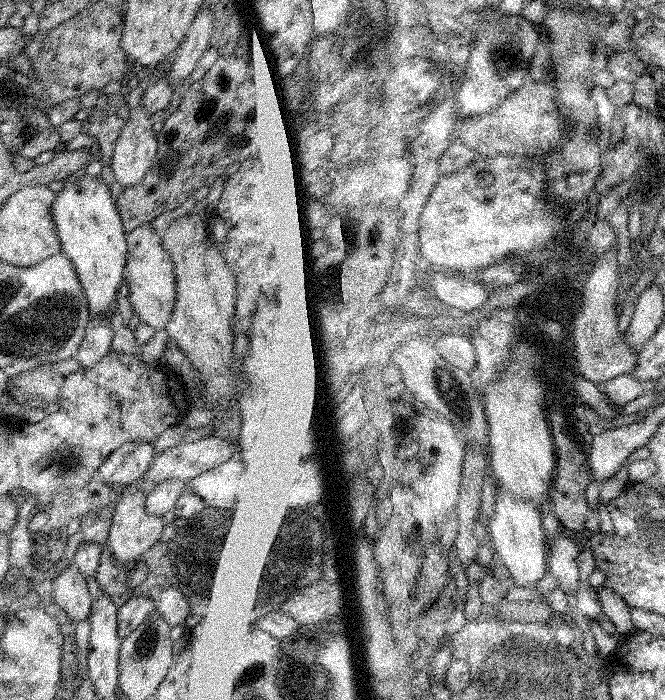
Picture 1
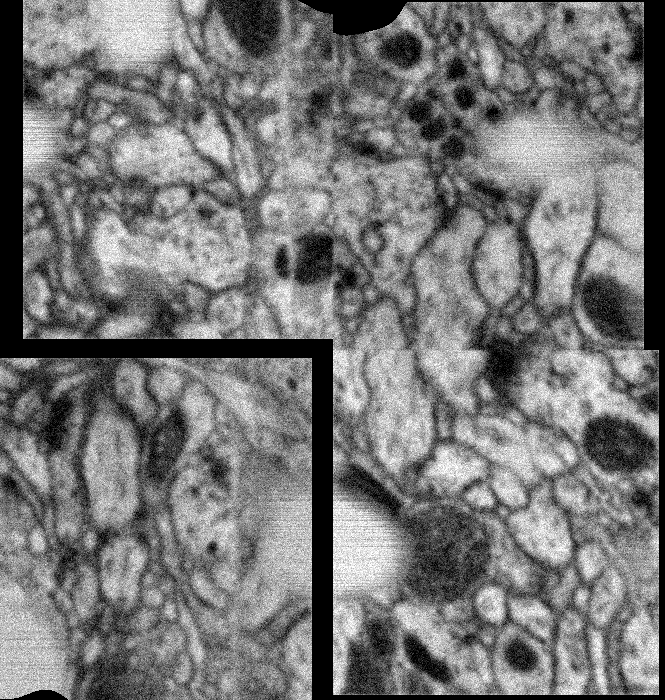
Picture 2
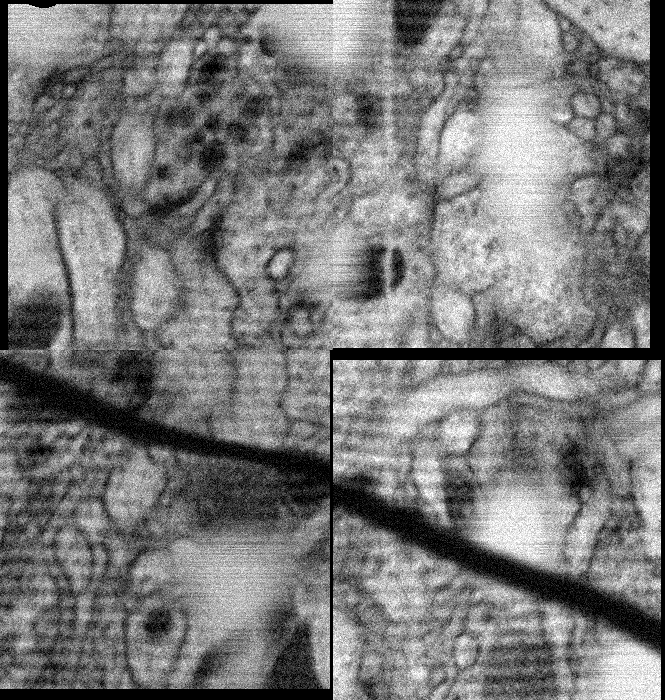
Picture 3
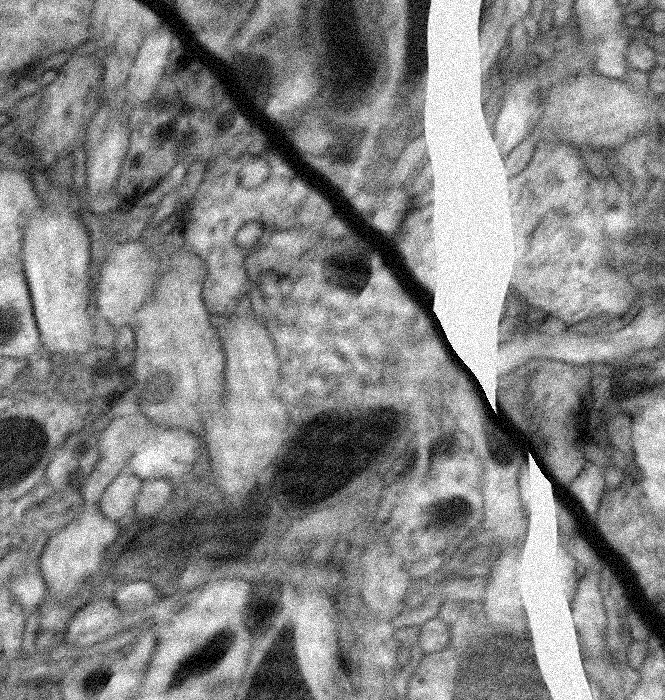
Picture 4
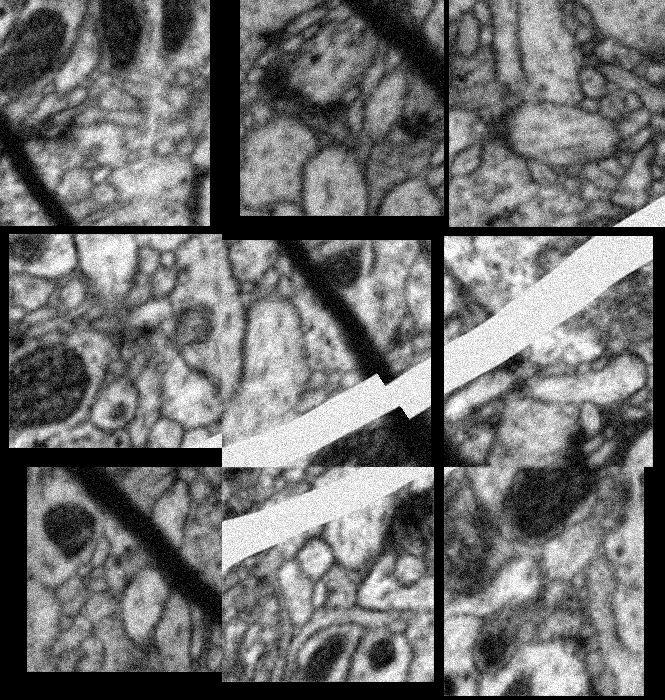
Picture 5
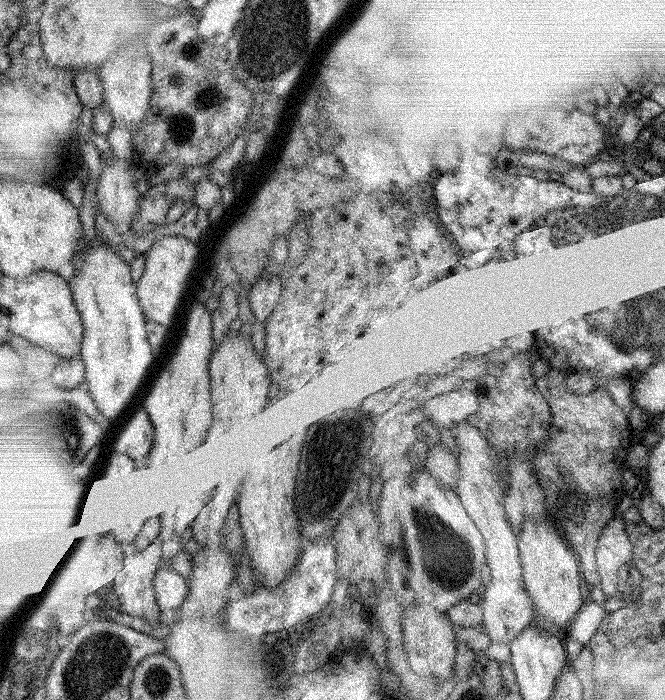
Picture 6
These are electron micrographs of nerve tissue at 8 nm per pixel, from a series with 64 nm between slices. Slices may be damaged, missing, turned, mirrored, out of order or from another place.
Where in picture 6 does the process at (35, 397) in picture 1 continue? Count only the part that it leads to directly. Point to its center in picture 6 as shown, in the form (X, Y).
(39, 364)

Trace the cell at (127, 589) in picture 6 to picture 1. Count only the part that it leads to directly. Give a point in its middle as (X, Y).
(133, 533)

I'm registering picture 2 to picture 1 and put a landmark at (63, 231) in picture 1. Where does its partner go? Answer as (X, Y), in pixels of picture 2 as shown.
(594, 206)

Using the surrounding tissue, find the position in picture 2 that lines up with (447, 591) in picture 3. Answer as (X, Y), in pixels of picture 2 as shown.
(202, 611)

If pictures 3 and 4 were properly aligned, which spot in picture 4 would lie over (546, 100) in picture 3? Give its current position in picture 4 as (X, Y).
(600, 54)

